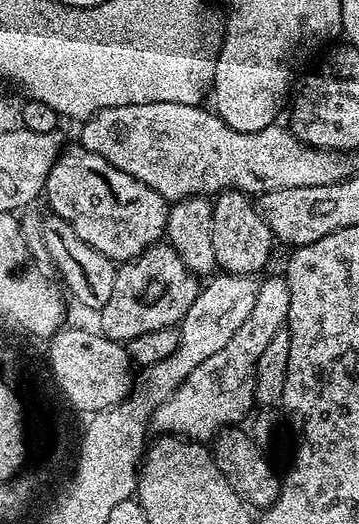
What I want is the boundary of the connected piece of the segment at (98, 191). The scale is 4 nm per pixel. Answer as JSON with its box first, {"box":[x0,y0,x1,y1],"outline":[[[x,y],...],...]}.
{"box":[46,153,168,265],"outline":[[[83,153],[79,160],[60,162],[47,181],[46,199],[51,206],[50,214],[65,220],[81,241],[116,265],[140,259],[164,238],[167,230],[168,200],[141,181],[116,170],[100,155]]]}

